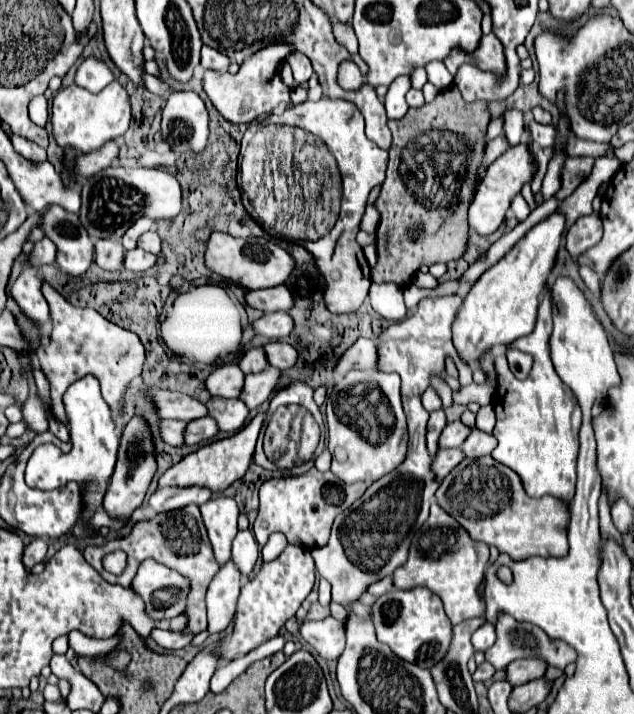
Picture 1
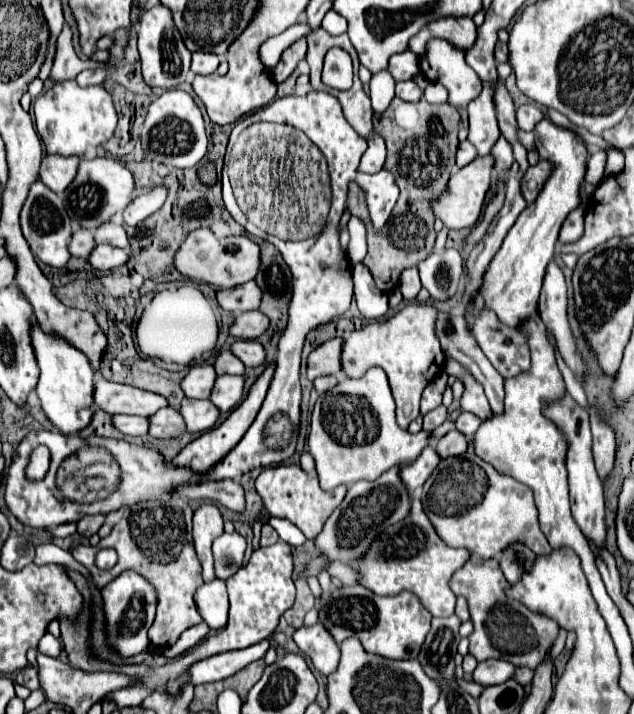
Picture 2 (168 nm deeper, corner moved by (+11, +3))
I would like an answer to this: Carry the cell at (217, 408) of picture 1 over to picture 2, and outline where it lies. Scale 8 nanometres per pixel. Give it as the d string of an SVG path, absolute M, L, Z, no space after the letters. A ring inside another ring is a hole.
M190 398L182 400L180 414L184 416L184 424L190 434L210 430L220 416L218 408L210 400L190 400Z

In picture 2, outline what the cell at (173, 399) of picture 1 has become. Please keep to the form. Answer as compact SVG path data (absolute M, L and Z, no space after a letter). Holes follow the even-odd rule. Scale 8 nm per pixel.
M96 376L96 380L94 380L94 394L92 396L94 396L94 404L108 414L152 416L160 408L168 406L166 398L162 398L154 392L108 382L100 376Z

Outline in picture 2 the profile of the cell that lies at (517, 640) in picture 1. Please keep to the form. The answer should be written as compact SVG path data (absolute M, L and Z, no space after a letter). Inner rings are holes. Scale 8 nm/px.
M496 558L480 564L468 560L456 574L452 574L450 588L456 596L464 596L468 600L470 620L474 624L474 632L468 636L468 650L478 662L488 658L502 658L512 662L514 666L536 668L558 636L558 624L552 618L540 616L538 612L524 608L524 604L518 604L516 600L508 600L506 590L510 588L510 584L504 580Z

